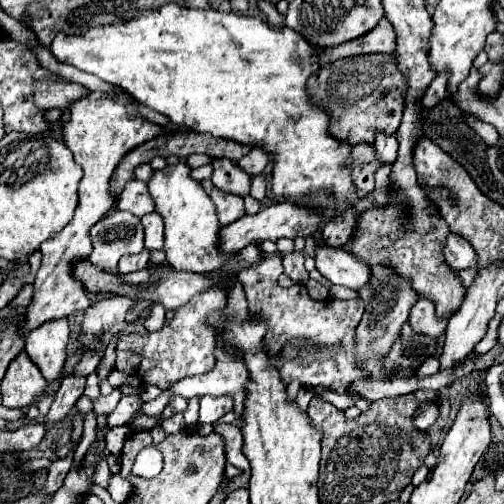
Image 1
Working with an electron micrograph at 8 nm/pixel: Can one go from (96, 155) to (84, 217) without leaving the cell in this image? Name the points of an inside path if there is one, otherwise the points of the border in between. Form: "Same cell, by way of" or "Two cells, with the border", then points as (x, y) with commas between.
Same cell, by way of (88, 216)

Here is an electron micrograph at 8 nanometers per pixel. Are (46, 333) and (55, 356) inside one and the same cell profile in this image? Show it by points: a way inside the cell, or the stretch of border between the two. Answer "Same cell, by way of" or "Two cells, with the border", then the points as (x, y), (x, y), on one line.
Same cell, by way of (49, 345)

